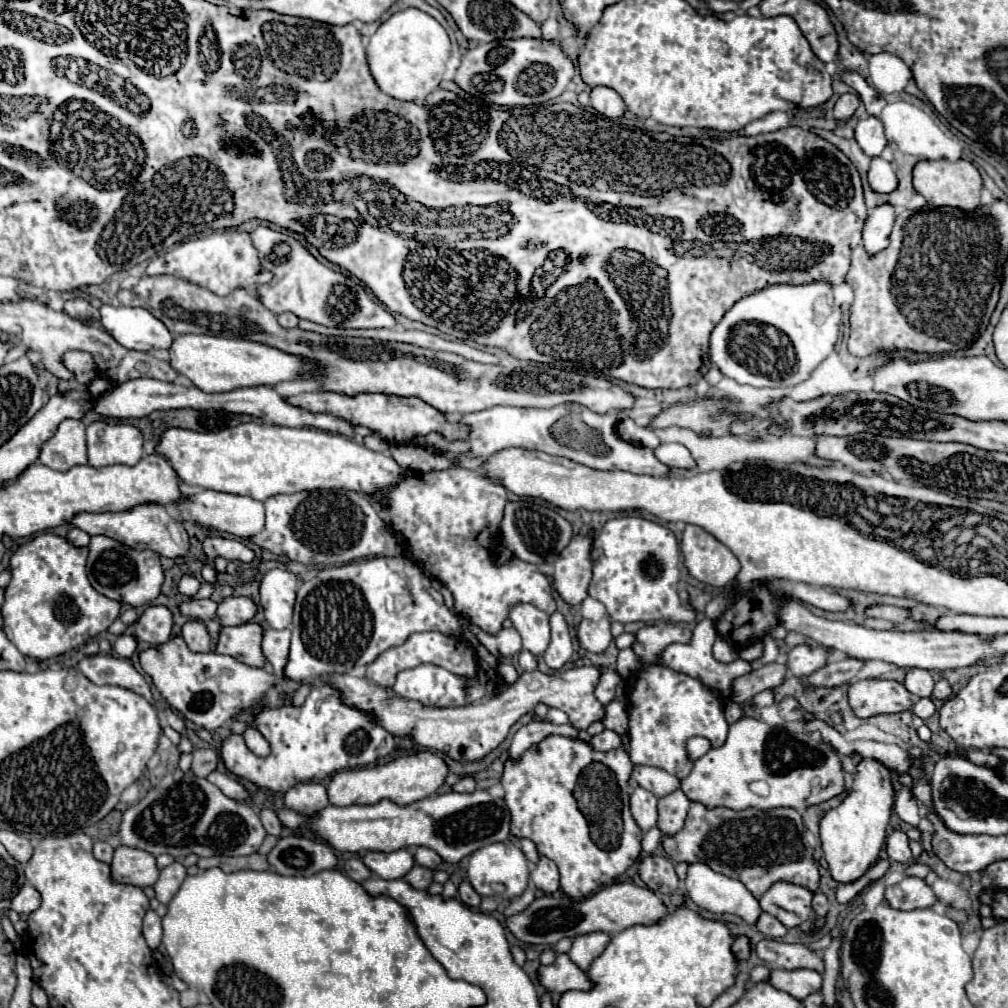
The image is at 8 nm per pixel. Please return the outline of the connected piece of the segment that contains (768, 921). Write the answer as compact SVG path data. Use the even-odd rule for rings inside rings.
M761 914L759 922L757 922L757 930L761 934L765 934L767 938L783 938L787 934L787 928L775 918L775 916L769 916L769 914Z

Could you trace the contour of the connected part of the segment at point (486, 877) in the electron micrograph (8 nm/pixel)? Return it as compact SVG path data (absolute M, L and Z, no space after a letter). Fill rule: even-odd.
M495 842L479 848L471 854L467 866L467 878L473 884L475 892L481 896L501 896L501 898L517 898L525 892L529 882L529 866L523 850L513 842Z

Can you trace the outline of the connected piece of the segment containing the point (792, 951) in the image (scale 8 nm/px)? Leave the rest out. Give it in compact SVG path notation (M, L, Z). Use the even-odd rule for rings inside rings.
M761 940L755 950L757 950L759 958L765 960L765 964L769 964L771 968L785 968L785 970L809 968L809 970L817 970L821 974L825 972L823 958L819 958L805 944L783 944L783 942L775 942L775 940Z

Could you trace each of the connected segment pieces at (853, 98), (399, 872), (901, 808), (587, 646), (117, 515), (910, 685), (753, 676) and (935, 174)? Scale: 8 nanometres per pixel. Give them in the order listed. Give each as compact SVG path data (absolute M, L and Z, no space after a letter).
M841 94L839 100L835 102L835 108L833 108L835 122L839 122L839 124L847 122L855 114L855 110L859 108L859 102L861 100L857 94Z
M403 848L403 850L395 850L389 854L383 852L367 852L363 856L365 866L375 872L377 876L385 878L385 880L397 880L397 878L405 878L405 874L409 872L409 868L415 866L415 858L413 854Z
M901 776L901 784L903 784L903 790L899 792L897 800L895 800L895 812L899 814L899 818L911 826L919 826L919 808L915 804L915 798L911 794L911 786L913 786L913 780L909 776Z
M601 618L599 622L581 620L581 624L577 628L577 636L579 636L581 648L585 652L603 652L613 640L611 620L609 618Z
M143 504L143 506L137 506L135 510L129 510L129 512L101 512L101 514L79 512L77 516L73 516L73 520L69 524L79 530L85 530L89 536L97 536L97 534L109 536L129 548L153 550L153 552L167 556L167 558L183 556L189 550L189 538L187 538L183 524L175 522L167 514L165 506L159 506L159 504Z
M907 668L907 674L905 674L905 688L923 698L923 696L931 696L931 690L933 690L933 676L929 670L923 670L923 668Z
M779 662L765 664L759 670L753 670L747 676L741 676L733 682L733 700L739 704L745 704L755 694L767 688L777 688L777 684L783 684L785 676L787 676L785 664L779 664Z
M921 160L913 168L913 186L915 190L929 202L929 206L951 206L961 208L965 212L973 212L979 208L979 196L983 188L983 180L977 168L967 160Z

